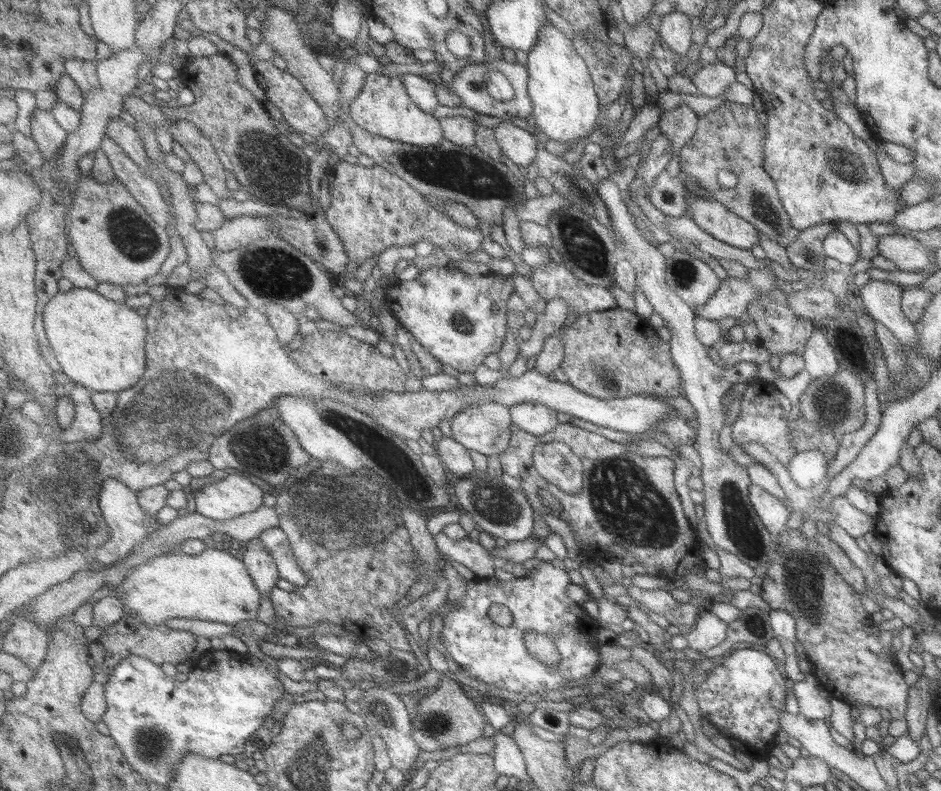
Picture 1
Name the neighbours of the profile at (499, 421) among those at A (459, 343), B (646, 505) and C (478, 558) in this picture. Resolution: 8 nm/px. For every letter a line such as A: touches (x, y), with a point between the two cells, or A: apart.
A: apart
B: touches (509, 440)
C: apart

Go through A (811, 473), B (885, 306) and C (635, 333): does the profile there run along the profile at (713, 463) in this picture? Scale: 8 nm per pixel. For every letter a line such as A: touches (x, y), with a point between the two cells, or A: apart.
A: apart
B: apart
C: touches (673, 363)

